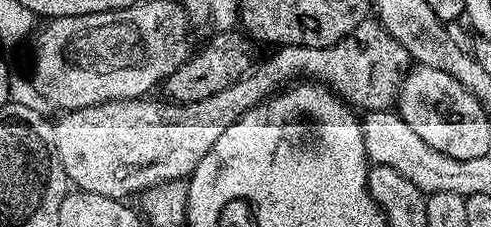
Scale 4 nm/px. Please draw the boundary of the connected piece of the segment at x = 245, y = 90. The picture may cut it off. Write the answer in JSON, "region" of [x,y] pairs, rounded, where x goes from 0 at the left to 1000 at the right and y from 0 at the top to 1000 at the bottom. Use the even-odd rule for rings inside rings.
{"region":[[[745,88],[739,106],[731,106],[731,123],[723,123],[723,141],[699,159],[699,176],[672,203],[658,211],[582,203],[576,238],[580,256],[564,256],[558,273],[544,278],[534,308],[517,304],[485,361],[475,361],[462,388],[438,405],[438,423],[422,423],[422,441],[363,458],[342,441],[301,449],[305,436],[289,423],[257,432],[244,449],[206,449],[198,467],[126,498],[124,524],[114,524],[108,577],[112,652],[120,670],[120,705],[132,744],[132,780],[157,837],[255,881],[261,877],[261,855],[285,859],[328,802],[383,789],[393,744],[405,722],[405,705],[413,705],[413,687],[430,652],[430,634],[446,617],[456,568],[487,511],[495,511],[495,493],[503,493],[513,467],[525,467],[542,432],[566,410],[587,366],[580,361],[587,344],[603,348],[611,335],[621,352],[644,352],[668,379],[688,432],[709,449],[729,489],[758,493],[790,485],[807,454],[817,361],[837,291],[835,247],[821,211],[821,194],[813,194],[804,159],[790,150],[768,88]]]}

